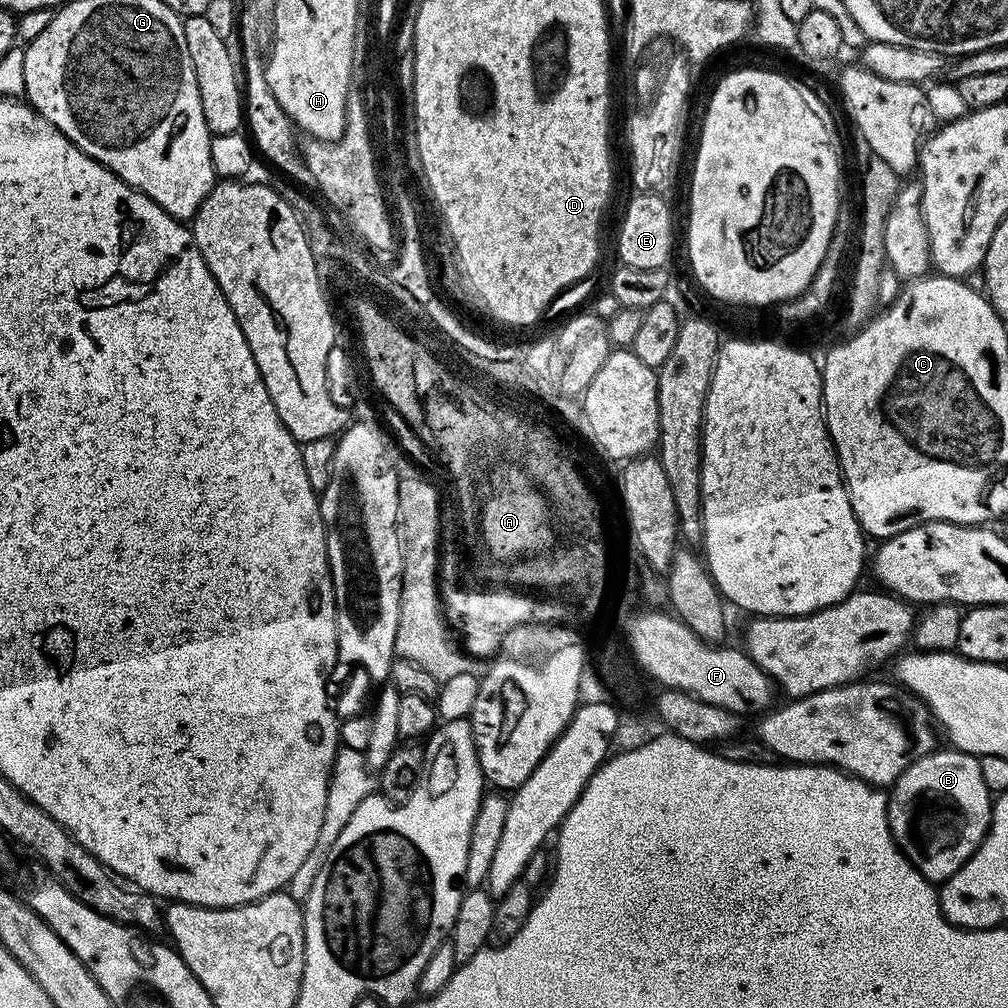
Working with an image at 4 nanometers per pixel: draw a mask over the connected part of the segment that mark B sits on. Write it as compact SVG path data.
M933 750L926 754L928 772L904 772L891 785L888 825L905 858L927 880L943 882L978 850L992 817L993 793L982 782L979 759L969 752Z

